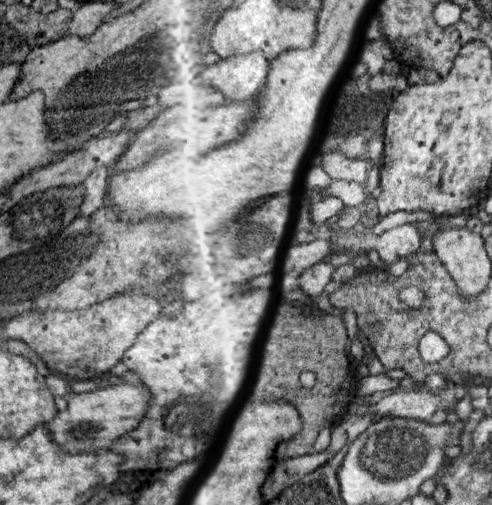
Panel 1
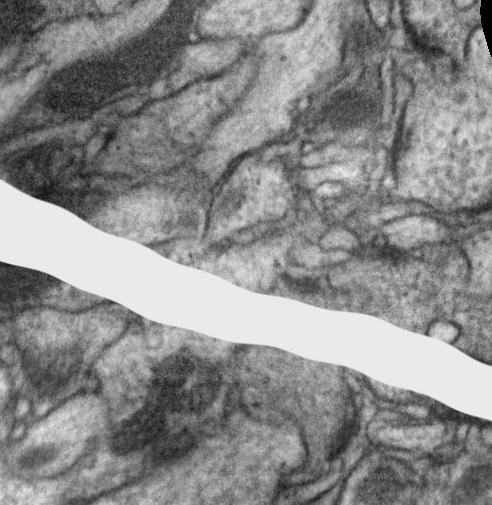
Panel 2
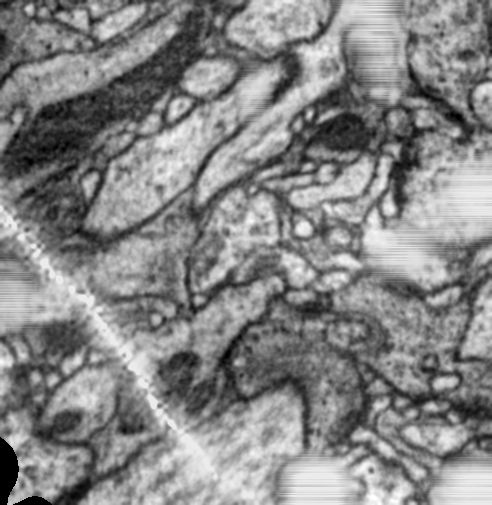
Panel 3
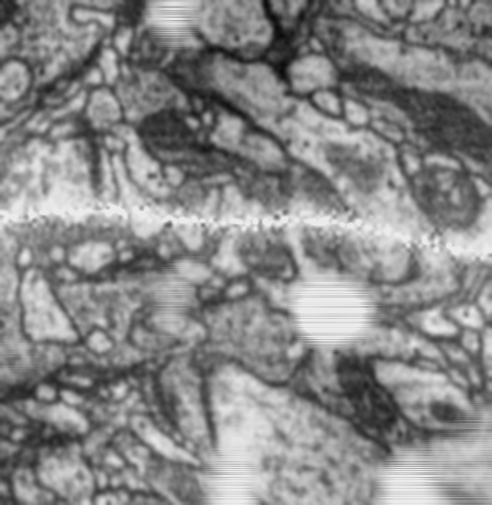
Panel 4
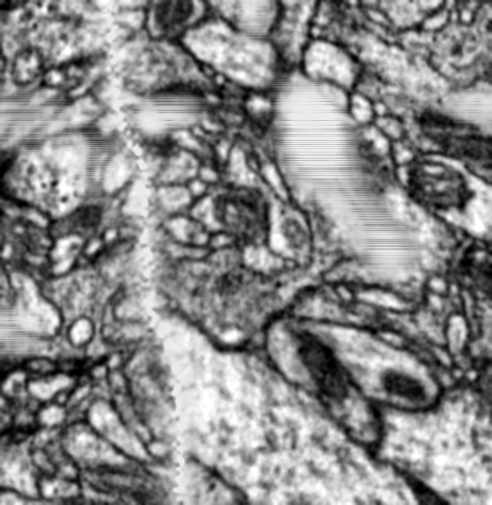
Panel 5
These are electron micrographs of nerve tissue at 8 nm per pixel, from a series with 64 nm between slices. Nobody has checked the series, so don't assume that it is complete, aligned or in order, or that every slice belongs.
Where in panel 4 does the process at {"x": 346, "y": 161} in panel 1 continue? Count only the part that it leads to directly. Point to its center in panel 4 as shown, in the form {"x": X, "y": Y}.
{"x": 174, "y": 175}

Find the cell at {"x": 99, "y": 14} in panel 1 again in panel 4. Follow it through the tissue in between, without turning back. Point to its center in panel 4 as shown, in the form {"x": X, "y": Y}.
{"x": 365, "y": 3}

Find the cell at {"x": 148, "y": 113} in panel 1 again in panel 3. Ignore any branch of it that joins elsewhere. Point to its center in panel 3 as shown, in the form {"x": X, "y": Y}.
{"x": 114, "y": 146}

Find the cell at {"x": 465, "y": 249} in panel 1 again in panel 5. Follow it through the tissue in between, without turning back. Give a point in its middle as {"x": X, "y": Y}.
{"x": 32, "y": 312}

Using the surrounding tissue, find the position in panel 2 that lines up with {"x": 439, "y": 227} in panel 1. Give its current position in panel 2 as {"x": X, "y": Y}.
{"x": 461, "y": 220}

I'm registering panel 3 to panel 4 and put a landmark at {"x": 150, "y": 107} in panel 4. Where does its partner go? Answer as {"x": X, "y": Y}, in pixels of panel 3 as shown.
{"x": 354, "y": 115}

